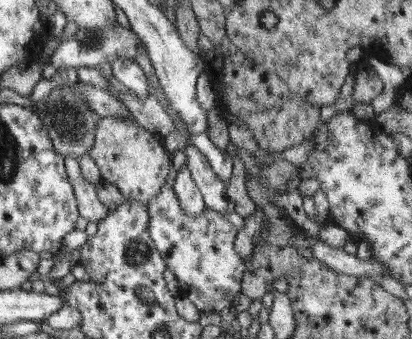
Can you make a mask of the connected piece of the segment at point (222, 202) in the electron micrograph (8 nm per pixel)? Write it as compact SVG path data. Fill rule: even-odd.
M189 144L183 147L183 152L187 156L186 163L191 170L191 178L204 197L205 206L217 213L235 212L235 203L227 195L228 183L215 175L207 157L197 147Z

